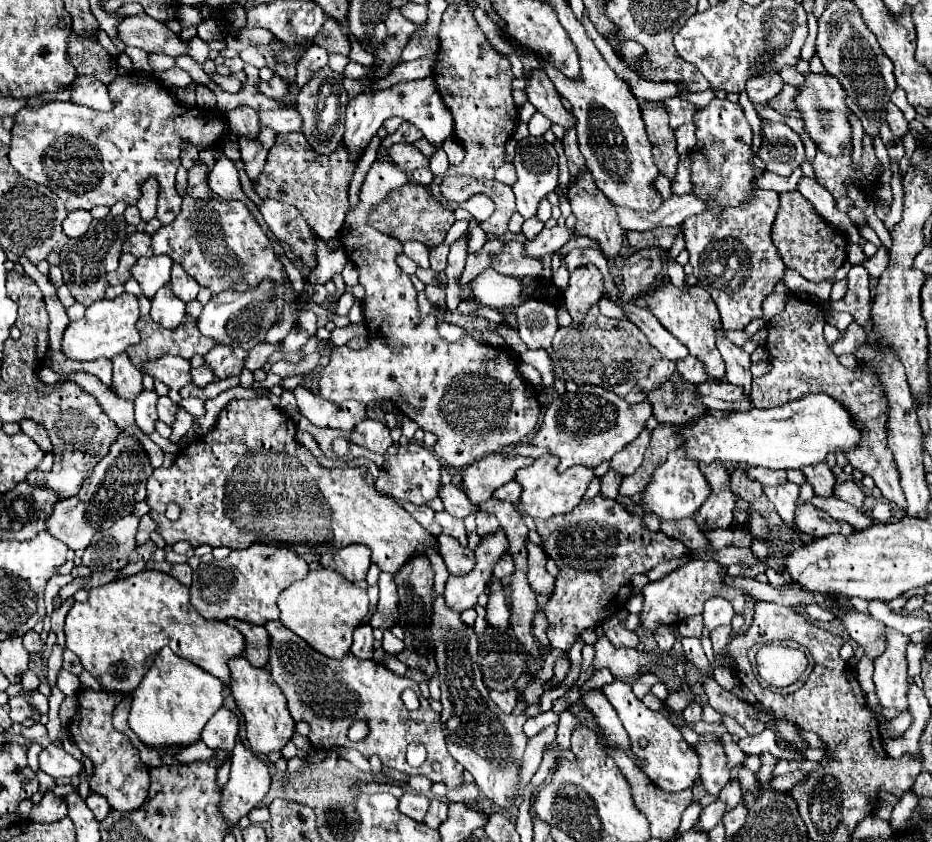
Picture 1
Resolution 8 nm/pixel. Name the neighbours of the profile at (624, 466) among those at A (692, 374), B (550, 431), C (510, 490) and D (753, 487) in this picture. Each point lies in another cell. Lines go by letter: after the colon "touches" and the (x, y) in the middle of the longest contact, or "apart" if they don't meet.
A: apart
B: touches (628, 443)
C: apart
D: apart

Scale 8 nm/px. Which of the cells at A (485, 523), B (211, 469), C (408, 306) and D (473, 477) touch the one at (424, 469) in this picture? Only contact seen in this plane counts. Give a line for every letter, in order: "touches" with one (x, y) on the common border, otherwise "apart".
A: apart
B: touches (382, 492)
C: touches (437, 457)
D: apart

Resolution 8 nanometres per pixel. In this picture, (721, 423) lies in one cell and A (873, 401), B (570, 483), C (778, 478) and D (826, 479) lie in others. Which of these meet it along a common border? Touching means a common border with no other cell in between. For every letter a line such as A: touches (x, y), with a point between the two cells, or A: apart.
A: touches (830, 396)
B: apart
C: touches (769, 468)
D: touches (812, 465)

